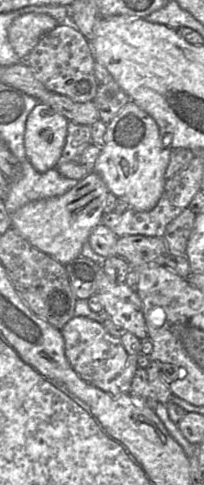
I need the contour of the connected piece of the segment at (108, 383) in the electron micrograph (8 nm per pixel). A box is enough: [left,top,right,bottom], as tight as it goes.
[60,317,139,395]

